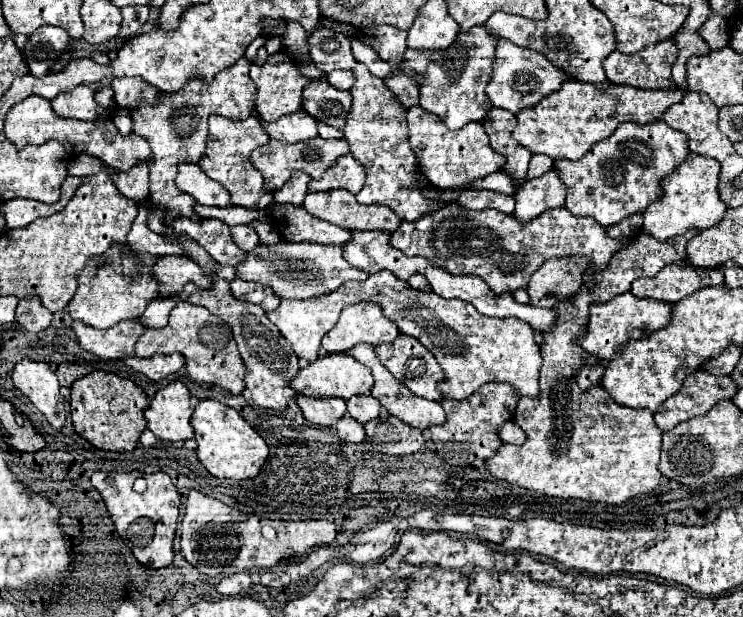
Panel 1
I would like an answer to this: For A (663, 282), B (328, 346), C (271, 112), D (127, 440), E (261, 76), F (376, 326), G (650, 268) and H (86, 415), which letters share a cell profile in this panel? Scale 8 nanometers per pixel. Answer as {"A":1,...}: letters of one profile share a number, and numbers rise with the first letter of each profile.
{"A":1,"B":2,"C":3,"D":4,"E":3,"F":2,"G":5,"H":4}

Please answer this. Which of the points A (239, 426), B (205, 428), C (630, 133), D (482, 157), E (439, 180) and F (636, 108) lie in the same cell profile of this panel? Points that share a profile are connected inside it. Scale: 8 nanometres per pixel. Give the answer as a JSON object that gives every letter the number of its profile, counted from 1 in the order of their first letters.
{"A":1,"B":1,"C":2,"D":3,"E":3,"F":4}

